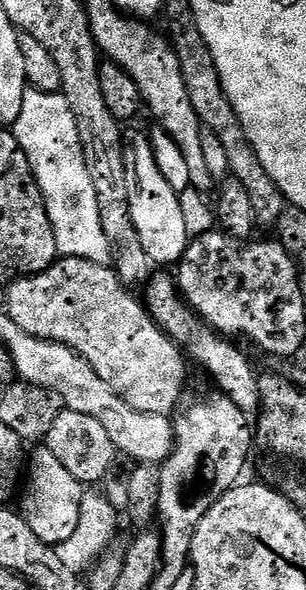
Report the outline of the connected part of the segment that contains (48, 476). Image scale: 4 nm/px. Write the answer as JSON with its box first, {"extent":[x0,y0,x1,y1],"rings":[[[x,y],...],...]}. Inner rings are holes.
{"extent":[19,444,85,546],"rings":[[[41,444],[34,448],[37,449],[34,452],[32,449],[27,462],[25,487],[21,496],[23,502],[19,506],[22,516],[31,530],[35,531],[36,537],[47,545],[56,546],[75,534],[75,529],[79,526],[79,510],[85,488],[68,473],[49,447]]]}

